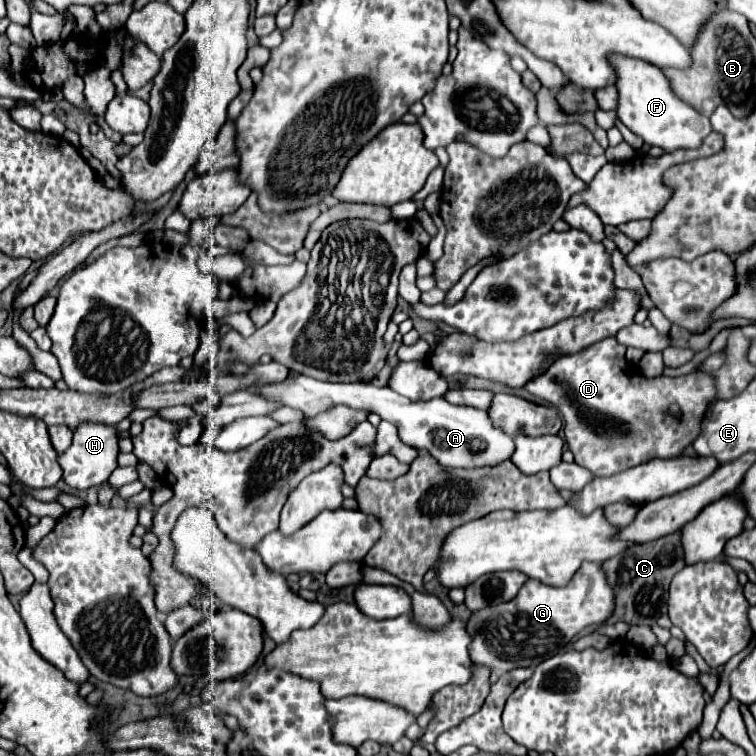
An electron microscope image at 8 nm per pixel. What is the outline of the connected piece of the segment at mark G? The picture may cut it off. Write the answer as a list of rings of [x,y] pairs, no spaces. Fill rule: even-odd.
[[[584,563],[564,587],[550,587],[528,579],[522,591],[508,603],[474,611],[468,619],[472,637],[470,657],[492,671],[506,673],[516,667],[536,667],[548,655],[564,647],[586,627],[598,627],[614,613],[614,589],[606,583],[606,573],[598,563]]]

